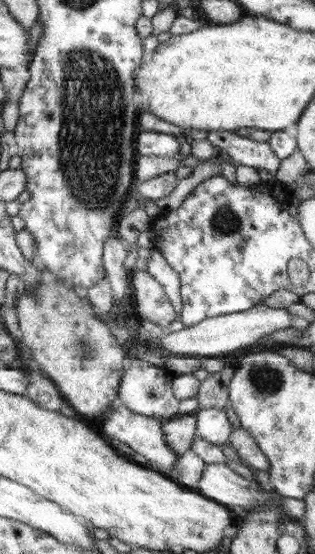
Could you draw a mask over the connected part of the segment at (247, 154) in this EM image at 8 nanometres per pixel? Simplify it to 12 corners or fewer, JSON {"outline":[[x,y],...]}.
{"outline":[[209,131],[207,139],[234,165],[274,175],[278,158],[267,142],[234,131]]}

